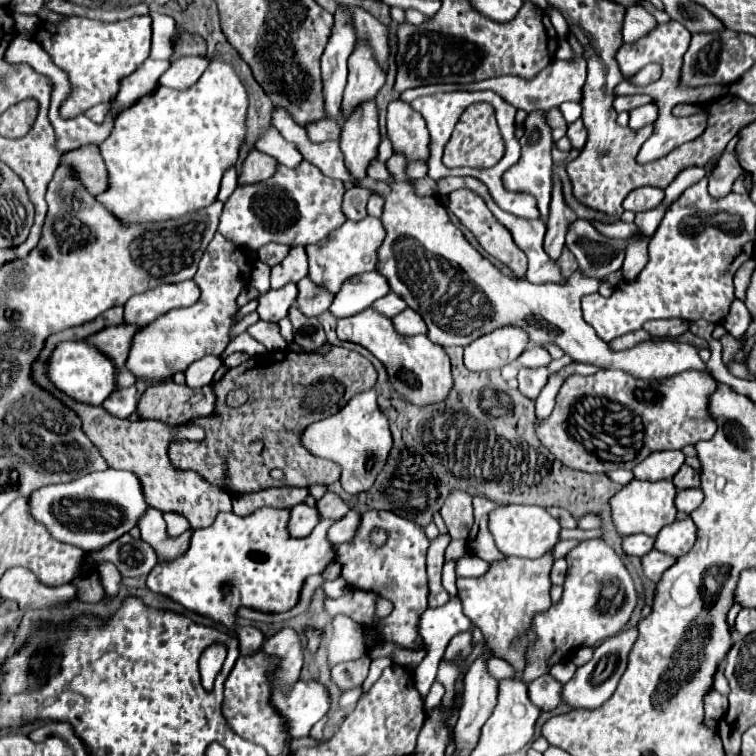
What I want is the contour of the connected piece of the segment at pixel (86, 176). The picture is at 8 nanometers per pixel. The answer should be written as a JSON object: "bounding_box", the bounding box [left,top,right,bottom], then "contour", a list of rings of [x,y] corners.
{"bounding_box":[59,147,107,195],"contour":[[[81,147],[69,153],[63,153],[59,165],[71,167],[81,185],[85,185],[87,193],[99,195],[107,189],[107,169],[99,155],[97,147]]]}

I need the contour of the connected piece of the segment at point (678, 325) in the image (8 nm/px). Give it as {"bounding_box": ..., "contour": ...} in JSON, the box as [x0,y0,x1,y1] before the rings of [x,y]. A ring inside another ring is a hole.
{"bounding_box":[643,319,689,337],"contour":[[[681,319],[651,320],[643,325],[643,329],[653,337],[677,337],[689,329],[689,322]]]}

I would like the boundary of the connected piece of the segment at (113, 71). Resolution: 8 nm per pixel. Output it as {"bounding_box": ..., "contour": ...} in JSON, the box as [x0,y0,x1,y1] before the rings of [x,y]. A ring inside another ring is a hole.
{"bounding_box":[35,17,151,119],"contour":[[[63,17],[57,23],[41,21],[35,31],[35,41],[49,53],[53,63],[69,77],[71,91],[61,103],[61,117],[71,119],[93,105],[109,105],[125,79],[127,67],[139,67],[151,49],[151,17],[131,17],[129,21],[101,23],[87,17]]]}

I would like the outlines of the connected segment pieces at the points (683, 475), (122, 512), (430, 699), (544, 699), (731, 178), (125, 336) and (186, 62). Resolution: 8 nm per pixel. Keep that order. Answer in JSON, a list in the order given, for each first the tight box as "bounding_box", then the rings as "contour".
[{"bounding_box":[673,465,699,489],"contour":[[[683,465],[679,471],[677,471],[677,475],[673,477],[673,485],[677,487],[677,489],[691,489],[691,487],[699,487],[699,473],[693,469],[693,467],[689,467],[689,465]]]},{"bounding_box":[29,471,147,551],"contour":[[[99,471],[83,475],[71,483],[47,485],[29,495],[29,515],[41,523],[57,541],[97,551],[135,527],[135,519],[147,509],[139,481],[129,471]]]},{"bounding_box":[425,681,445,711],"contour":[[[435,681],[435,683],[433,683],[433,687],[431,687],[431,691],[429,691],[429,695],[425,697],[425,711],[433,711],[433,709],[435,709],[435,705],[441,701],[443,693],[445,693],[443,685],[441,685],[439,681]]]},{"bounding_box":[529,675,561,711],"contour":[[[543,675],[529,683],[529,699],[541,711],[551,711],[561,703],[561,683],[551,675]]]},{"bounding_box":[709,151,741,197],"contour":[[[725,151],[713,165],[711,169],[711,177],[709,177],[709,193],[711,197],[723,197],[727,193],[731,193],[731,187],[735,183],[735,179],[741,175],[741,165],[739,165],[739,157],[737,151]]]},{"bounding_box":[85,323,137,369],"contour":[[[121,323],[121,325],[115,325],[115,327],[105,327],[103,331],[89,335],[85,341],[91,347],[99,349],[105,357],[109,357],[115,363],[115,367],[123,369],[135,331],[137,331],[135,325]]]},{"bounding_box":[157,57,209,89],"contour":[[[181,57],[181,59],[173,61],[167,71],[157,65],[157,77],[160,77],[159,84],[173,89],[187,89],[201,77],[207,63],[209,63],[207,57]]]}]

